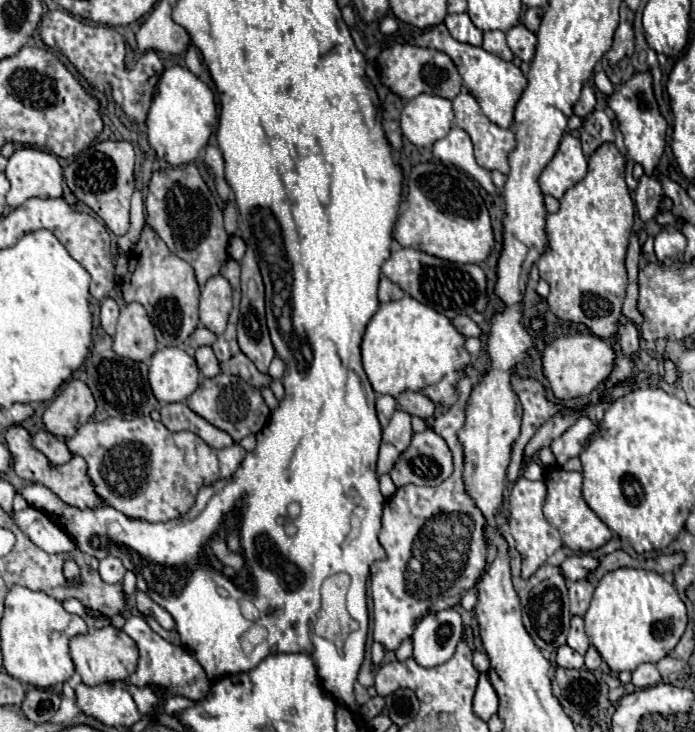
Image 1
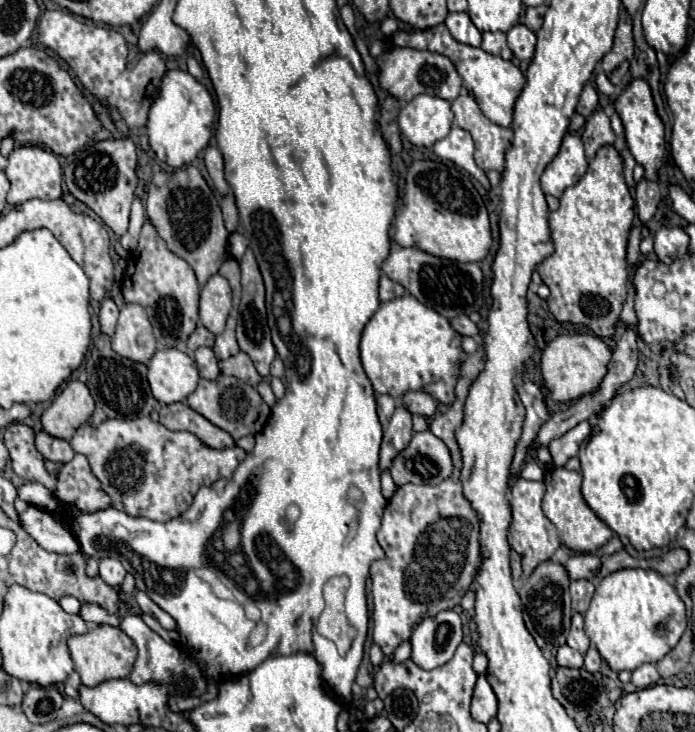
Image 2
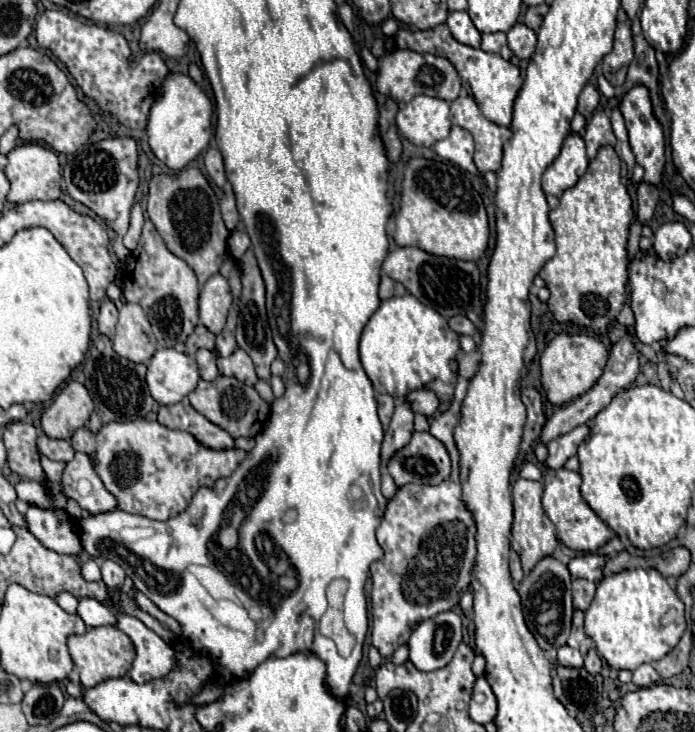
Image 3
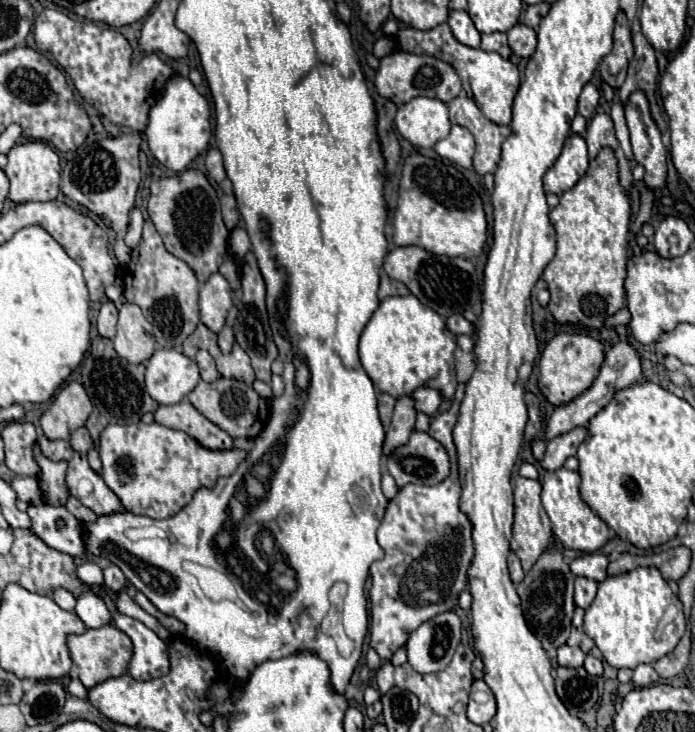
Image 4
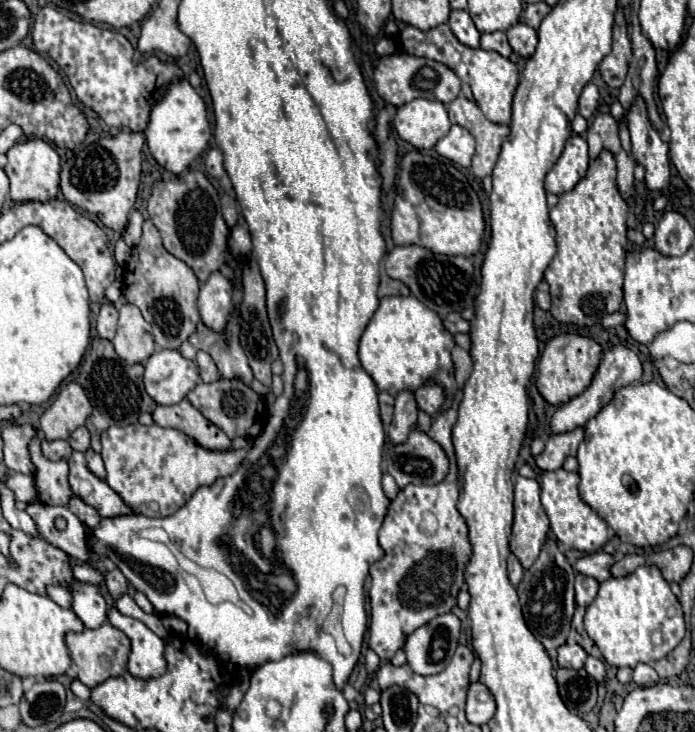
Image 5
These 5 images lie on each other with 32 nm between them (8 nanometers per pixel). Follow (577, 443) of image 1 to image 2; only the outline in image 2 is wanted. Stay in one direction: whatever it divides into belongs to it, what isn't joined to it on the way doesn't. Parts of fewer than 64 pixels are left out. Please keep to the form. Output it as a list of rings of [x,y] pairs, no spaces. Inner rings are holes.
[[[584,420],[584,422],[576,424],[572,430],[568,430],[564,436],[552,440],[552,444],[548,448],[550,448],[550,454],[552,454],[554,466],[564,466],[568,462],[568,458],[578,456],[580,444],[590,434],[592,434],[592,424],[588,420]]]

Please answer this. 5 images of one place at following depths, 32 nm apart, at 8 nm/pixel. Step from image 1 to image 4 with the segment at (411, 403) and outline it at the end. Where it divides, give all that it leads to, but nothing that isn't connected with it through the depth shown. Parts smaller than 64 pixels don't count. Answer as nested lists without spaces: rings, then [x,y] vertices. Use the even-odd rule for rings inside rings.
[[[422,386],[422,388],[414,390],[414,392],[410,394],[410,398],[414,400],[414,408],[416,408],[418,412],[424,412],[426,416],[432,416],[432,414],[438,410],[440,402],[442,402],[440,392],[434,390],[434,388],[428,388],[428,386]]]

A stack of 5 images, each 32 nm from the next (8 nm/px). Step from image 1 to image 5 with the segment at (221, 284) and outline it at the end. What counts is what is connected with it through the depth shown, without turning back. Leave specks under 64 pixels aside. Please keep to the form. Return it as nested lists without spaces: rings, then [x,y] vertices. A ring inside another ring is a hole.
[[[214,272],[200,288],[198,310],[202,322],[214,332],[224,330],[228,314],[232,310],[232,284],[220,272]]]

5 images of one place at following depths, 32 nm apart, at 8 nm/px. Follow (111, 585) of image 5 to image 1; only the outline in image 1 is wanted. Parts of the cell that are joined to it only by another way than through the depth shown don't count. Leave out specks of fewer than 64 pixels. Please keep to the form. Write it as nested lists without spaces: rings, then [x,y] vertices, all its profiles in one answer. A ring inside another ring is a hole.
[[[106,556],[104,560],[100,560],[100,568],[98,568],[98,572],[100,572],[100,576],[102,576],[104,582],[108,582],[108,584],[116,584],[116,582],[120,582],[120,580],[124,578],[126,568],[124,568],[124,564],[120,562],[120,558]]]

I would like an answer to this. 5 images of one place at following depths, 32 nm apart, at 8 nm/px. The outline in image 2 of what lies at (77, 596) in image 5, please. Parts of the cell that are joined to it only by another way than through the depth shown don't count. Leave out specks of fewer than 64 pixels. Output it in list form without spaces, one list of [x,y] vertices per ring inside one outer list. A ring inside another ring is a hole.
[[[82,604],[82,614],[80,614],[86,622],[94,622],[94,624],[110,624],[110,626],[120,626],[120,616],[110,616],[108,612],[104,612],[104,608],[94,606],[94,604]]]

